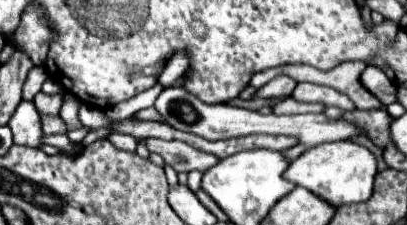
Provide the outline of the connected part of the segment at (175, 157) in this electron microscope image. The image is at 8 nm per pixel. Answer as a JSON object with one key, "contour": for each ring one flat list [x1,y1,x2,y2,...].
{"contour":[[147,139,147,147,151,153,159,153,167,165,171,165,177,173,179,171,201,171,205,173,213,165,219,163,219,157,193,149,187,143,181,141,161,141,161,139]]}

